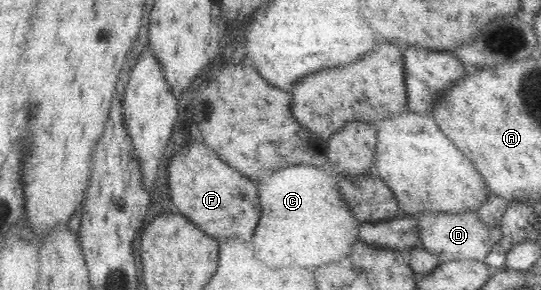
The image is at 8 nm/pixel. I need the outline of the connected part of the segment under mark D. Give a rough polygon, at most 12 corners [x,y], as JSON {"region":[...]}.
{"region":[[476,211],[417,217],[422,248],[448,261],[490,261],[490,227]]}

